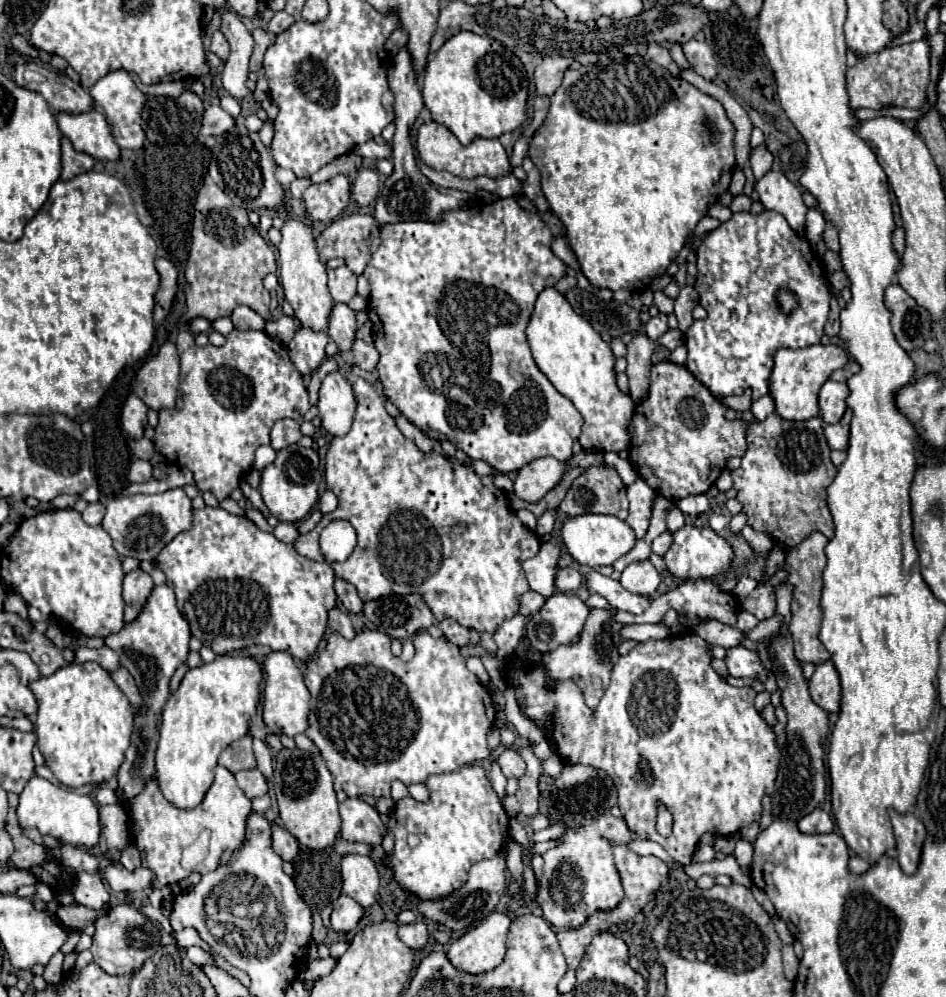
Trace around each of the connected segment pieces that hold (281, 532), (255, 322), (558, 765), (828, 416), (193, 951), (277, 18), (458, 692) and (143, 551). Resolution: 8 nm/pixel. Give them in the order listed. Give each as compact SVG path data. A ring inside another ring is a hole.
M278 523L278 525L274 527L274 535L276 535L280 541L284 541L284 543L294 543L300 533L298 533L296 525L292 525L292 523Z
M246 305L236 307L230 319L232 319L232 323L234 323L234 327L236 327L238 331L264 329L264 323L266 323L266 321L264 321L256 311L252 311L252 309L250 309L250 307L246 307Z
M553 754L550 758L544 761L543 767L547 775L556 779L560 776L564 765L562 759L560 759L557 754Z
M826 381L820 389L820 417L826 423L838 423L846 411L848 385L838 381Z
M192 946L187 948L188 958L199 966L214 965L213 956L210 953L205 952L202 948Z
M278 11L278 13L272 17L272 21L268 23L266 29L268 29L272 35L280 35L280 33L286 31L294 21L296 21L296 19L294 19L292 15L288 15L286 11Z
M364 629L354 639L344 639L334 631L326 641L326 649L314 661L308 661L304 683L312 695L312 715L306 735L320 749L334 777L334 789L346 791L348 797L390 797L390 783L394 779L400 779L404 785L424 783L432 773L450 773L490 755L486 737L496 721L490 691L466 669L460 649L448 643L446 635L434 639L428 631L420 631L414 635L414 645L416 655L406 663L392 655L390 637L382 631ZM398 687L406 687L408 707L404 707Z
M170 489L156 495L130 495L112 499L108 503L102 527L112 537L114 549L124 557L138 561L154 561L156 555L168 545L180 531L192 529L192 501L182 489Z

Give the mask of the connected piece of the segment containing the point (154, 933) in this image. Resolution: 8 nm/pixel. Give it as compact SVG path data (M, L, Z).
M128 905L110 907L104 915L96 921L94 943L90 947L94 961L110 975L130 975L132 971L140 969L142 963L152 957L160 947L160 929L154 921L150 921L140 909Z

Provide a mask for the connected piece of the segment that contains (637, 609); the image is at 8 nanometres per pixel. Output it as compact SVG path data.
M592 571L588 577L586 577L586 585L590 589L590 593L598 593L602 595L612 609L618 609L618 611L630 611L630 613L644 613L648 607L650 607L650 599L644 597L644 595L634 595L630 591L626 591L618 581L610 579L610 577L604 577L596 571Z

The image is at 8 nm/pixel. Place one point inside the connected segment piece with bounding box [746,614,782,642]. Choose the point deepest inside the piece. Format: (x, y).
(768, 628)

